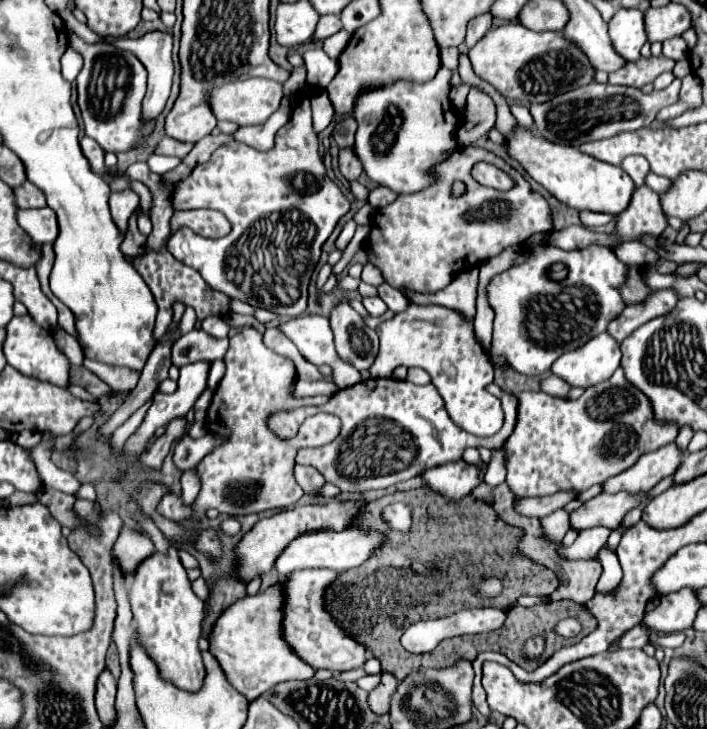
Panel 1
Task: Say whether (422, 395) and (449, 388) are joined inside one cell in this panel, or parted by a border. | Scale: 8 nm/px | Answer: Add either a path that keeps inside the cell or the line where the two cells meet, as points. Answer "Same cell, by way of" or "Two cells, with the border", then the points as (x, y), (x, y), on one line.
Two cells, with the border (431, 383), (438, 389), (440, 396), (444, 399), (447, 413), (453, 422), (463, 431), (477, 436)

